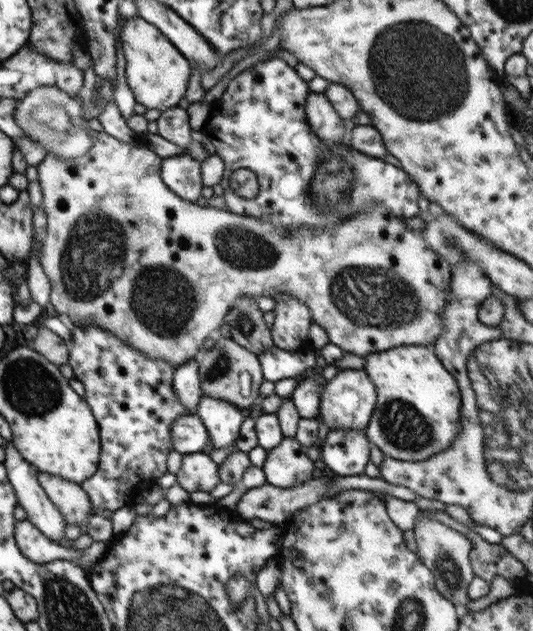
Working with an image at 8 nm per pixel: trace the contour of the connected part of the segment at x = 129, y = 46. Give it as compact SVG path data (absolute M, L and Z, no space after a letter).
M139 16L126 19L121 40L126 60L126 80L136 102L147 109L161 111L177 107L189 86L190 62L153 23Z

